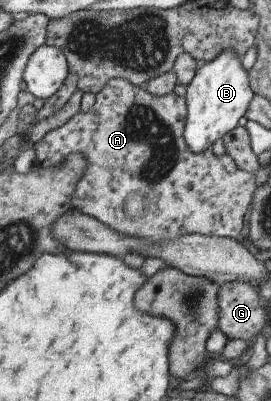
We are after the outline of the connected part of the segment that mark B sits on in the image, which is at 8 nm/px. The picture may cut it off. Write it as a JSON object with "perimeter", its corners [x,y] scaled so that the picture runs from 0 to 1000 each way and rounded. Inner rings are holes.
{"perimeter":[[[819,120],[797,135],[797,142],[720,175],[679,237],[686,299],[675,347],[708,382],[723,384],[742,384],[764,369],[779,372],[782,352],[823,342],[875,312],[937,234],[923,219],[915,177],[889,162],[867,127]]]}

